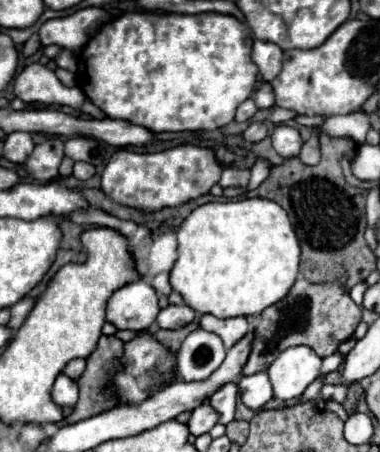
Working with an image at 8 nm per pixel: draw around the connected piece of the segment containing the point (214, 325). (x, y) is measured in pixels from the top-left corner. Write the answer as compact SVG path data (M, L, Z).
M205 314L201 320L201 326L209 332L215 332L223 338L223 344L227 348L231 348L233 344L237 344L245 334L251 332L251 326L247 322L245 316L237 316L237 318L215 318L211 314Z

